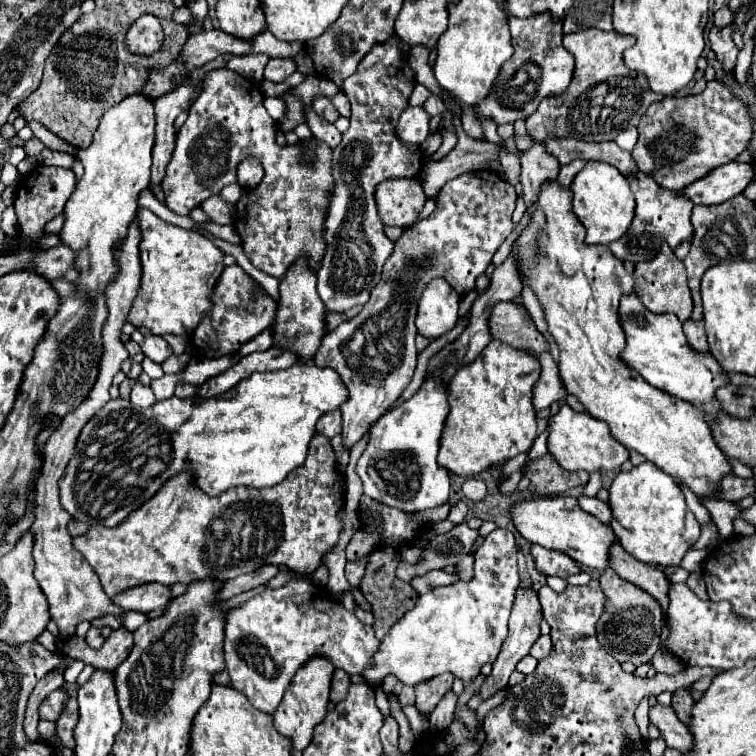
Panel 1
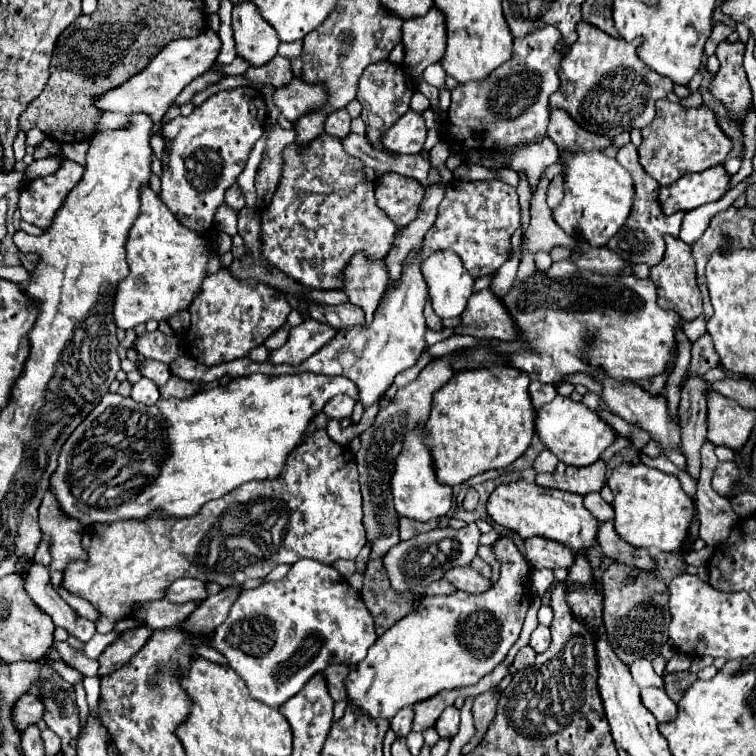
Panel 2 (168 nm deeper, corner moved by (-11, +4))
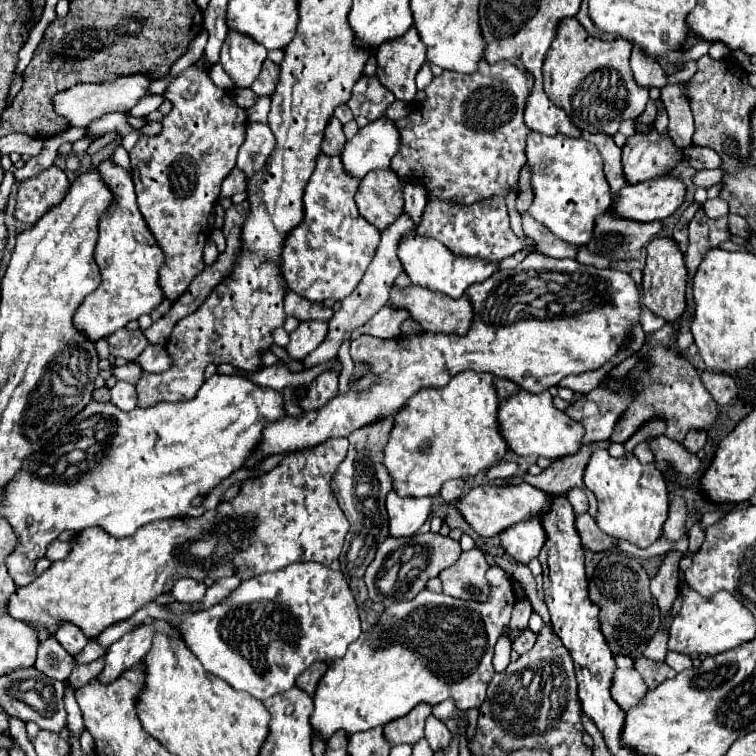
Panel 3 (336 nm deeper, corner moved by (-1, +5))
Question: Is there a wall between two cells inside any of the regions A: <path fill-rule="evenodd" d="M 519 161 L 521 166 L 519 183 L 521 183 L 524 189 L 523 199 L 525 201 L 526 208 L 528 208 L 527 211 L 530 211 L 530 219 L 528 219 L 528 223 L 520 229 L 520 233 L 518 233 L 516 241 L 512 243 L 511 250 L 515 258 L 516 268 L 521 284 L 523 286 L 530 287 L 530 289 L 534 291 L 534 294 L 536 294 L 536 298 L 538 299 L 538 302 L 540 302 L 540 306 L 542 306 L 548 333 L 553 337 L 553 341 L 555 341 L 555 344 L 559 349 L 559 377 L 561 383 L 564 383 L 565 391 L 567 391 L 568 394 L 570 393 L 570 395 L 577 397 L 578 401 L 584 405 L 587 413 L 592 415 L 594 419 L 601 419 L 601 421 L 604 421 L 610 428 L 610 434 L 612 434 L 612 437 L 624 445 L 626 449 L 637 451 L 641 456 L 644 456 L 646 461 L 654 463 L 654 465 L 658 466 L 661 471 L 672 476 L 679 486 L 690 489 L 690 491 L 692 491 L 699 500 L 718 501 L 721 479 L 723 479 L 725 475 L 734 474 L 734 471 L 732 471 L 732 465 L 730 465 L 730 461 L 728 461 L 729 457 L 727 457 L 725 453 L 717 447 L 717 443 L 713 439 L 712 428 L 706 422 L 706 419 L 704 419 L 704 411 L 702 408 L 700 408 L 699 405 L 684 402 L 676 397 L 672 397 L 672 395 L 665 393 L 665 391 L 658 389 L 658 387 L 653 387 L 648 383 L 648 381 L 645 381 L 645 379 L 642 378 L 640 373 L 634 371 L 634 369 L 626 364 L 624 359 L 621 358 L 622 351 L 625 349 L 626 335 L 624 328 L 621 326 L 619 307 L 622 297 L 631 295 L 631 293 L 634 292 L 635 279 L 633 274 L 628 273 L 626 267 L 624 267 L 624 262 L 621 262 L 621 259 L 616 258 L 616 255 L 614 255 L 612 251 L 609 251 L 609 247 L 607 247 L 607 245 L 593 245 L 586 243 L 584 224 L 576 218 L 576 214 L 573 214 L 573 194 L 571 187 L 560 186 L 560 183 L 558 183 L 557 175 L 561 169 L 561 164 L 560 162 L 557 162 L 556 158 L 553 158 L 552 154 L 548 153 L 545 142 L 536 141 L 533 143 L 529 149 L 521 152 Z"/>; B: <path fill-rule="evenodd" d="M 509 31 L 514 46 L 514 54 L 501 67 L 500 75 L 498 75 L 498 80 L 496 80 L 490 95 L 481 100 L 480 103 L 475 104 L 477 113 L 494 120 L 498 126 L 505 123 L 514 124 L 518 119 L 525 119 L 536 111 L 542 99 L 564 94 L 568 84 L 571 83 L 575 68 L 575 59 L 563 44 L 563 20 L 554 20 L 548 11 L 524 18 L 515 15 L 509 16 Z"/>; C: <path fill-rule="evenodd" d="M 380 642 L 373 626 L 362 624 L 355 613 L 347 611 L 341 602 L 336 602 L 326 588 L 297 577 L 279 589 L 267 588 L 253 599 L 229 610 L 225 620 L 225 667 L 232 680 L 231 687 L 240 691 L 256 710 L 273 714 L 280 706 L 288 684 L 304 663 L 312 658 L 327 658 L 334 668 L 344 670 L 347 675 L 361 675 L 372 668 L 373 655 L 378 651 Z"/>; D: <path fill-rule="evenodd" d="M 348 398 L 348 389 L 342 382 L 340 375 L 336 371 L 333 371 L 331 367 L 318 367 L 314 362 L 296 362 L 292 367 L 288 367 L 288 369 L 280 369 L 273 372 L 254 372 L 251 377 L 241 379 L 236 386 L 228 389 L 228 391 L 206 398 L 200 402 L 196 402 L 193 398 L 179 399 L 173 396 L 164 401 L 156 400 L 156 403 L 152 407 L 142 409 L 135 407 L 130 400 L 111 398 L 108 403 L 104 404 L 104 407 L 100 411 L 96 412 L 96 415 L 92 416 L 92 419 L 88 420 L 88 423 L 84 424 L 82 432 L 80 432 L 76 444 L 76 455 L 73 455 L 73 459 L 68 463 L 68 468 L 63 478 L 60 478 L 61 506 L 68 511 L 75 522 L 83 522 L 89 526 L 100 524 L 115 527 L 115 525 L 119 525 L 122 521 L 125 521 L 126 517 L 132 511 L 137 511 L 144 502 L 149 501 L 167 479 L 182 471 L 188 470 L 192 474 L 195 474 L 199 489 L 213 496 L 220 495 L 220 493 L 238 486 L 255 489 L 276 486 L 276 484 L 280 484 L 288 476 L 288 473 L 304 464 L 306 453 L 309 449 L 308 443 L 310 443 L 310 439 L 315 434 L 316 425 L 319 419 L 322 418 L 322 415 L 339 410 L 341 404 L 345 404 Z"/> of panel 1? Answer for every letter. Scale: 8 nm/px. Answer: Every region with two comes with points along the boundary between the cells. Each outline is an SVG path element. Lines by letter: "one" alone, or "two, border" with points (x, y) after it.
A: two, border (556, 179), (552, 178), (545, 181), (539, 187), (536, 198), (529, 208)
B: one
C: one
D: one

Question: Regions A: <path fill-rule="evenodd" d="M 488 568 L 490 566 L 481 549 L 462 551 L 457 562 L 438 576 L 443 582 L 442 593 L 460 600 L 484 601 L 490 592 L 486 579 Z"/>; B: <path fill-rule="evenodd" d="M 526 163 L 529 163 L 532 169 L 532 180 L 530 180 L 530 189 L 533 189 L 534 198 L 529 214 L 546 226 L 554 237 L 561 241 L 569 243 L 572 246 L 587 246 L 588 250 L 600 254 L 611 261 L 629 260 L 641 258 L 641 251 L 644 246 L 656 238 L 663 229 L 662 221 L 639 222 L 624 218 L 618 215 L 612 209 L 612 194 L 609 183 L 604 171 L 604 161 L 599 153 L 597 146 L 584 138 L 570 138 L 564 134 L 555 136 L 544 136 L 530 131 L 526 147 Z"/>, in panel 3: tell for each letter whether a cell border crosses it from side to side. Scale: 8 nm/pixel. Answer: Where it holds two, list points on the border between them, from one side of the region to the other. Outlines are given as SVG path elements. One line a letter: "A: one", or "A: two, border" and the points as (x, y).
A: one
B: two, border (611, 209), (595, 219), (592, 238), (587, 246)

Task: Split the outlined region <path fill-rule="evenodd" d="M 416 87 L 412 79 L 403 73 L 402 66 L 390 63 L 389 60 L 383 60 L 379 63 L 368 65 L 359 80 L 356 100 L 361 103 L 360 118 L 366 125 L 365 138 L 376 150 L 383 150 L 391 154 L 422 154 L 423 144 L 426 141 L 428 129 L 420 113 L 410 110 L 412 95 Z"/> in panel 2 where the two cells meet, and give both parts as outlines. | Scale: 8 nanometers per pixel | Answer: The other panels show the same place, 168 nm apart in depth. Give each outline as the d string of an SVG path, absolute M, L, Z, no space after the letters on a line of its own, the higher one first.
M383 60L379 63L368 65L359 80L356 100L361 103L360 118L366 125L365 138L376 150L383 150L380 140L382 133L398 121L403 114L410 110L412 95L416 87L412 79L403 73L402 66L390 63L389 60Z
M409 110L382 133L380 144L391 154L422 154L428 129L420 113Z

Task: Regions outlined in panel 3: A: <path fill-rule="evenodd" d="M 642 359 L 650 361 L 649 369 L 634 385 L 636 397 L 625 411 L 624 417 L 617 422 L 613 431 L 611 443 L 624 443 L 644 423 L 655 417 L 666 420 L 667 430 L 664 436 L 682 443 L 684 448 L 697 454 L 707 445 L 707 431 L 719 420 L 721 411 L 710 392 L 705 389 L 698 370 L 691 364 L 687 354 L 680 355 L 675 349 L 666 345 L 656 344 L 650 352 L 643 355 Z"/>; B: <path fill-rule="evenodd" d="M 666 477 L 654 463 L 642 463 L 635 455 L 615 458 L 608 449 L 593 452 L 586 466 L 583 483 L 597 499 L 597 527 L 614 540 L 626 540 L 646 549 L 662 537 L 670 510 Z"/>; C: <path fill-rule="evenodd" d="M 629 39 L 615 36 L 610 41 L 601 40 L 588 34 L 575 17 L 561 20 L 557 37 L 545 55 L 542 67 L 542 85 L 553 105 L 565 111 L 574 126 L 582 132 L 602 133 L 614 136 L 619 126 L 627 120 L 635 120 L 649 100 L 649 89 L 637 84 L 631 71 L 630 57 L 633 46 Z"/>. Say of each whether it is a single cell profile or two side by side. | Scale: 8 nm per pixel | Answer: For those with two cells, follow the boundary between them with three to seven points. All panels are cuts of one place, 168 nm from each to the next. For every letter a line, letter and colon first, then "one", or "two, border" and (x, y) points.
A: two, border (706, 431), (704, 429), (691, 429), (685, 435), (682, 443)
B: one
C: one

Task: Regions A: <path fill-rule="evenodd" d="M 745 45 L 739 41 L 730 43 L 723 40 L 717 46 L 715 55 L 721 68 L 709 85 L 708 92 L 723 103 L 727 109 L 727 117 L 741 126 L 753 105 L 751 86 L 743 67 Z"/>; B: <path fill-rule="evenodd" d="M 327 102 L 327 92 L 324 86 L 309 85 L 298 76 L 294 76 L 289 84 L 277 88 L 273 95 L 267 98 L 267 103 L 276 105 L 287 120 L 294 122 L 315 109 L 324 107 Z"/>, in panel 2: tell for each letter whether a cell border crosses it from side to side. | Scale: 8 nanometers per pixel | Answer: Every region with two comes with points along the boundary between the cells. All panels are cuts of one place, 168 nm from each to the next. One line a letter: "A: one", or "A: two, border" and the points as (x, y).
A: one
B: one

